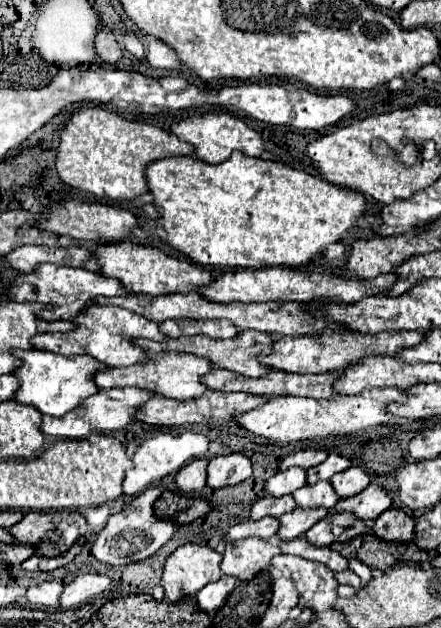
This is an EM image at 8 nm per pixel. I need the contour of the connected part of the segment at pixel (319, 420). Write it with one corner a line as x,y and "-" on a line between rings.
369,389
363,395
337,395
333,399
309,399
309,397
271,397
265,405
235,415
237,423
247,431
261,435
265,439
273,439
279,443
317,439
317,435
349,435
361,429
369,429
373,425
387,425
393,415
387,411
387,405
393,401
403,401
407,393
403,389

